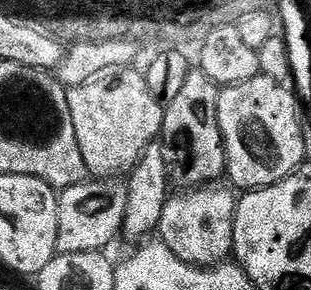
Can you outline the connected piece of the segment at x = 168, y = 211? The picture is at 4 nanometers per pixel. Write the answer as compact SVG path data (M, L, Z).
M198 185L192 189L185 189L182 190L182 195L170 194L167 205L163 205L163 217L159 221L156 234L160 242L165 243L167 249L175 253L175 257L179 257L179 261L187 261L192 267L215 267L232 256L238 196L228 186L221 186Z

